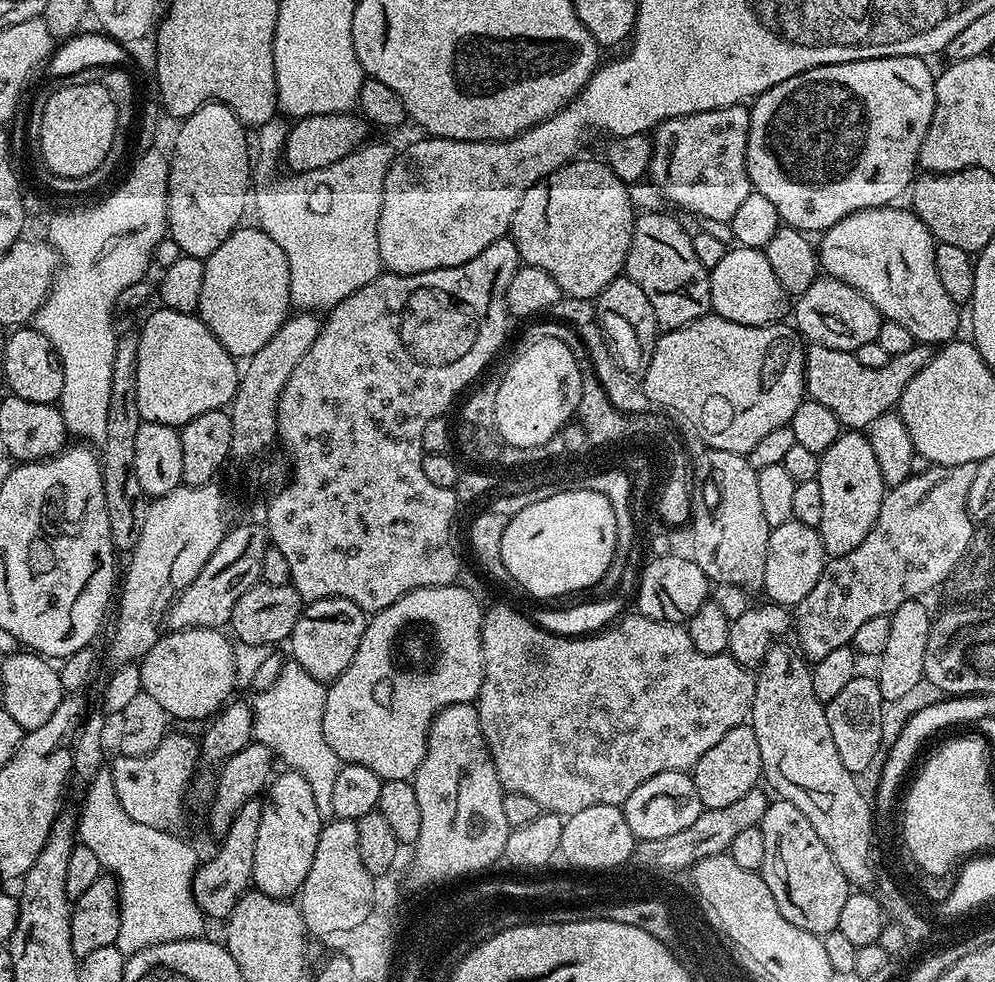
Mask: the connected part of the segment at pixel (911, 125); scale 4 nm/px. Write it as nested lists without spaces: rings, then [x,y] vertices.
[[[883,56],[873,60],[855,60],[845,64],[823,64],[800,72],[794,78],[786,78],[778,86],[760,93],[755,97],[750,111],[750,130],[748,131],[748,145],[746,146],[746,162],[748,163],[748,177],[753,189],[774,202],[781,221],[789,228],[797,228],[805,234],[823,234],[830,226],[854,214],[858,210],[867,208],[882,208],[897,203],[900,195],[911,189],[914,177],[918,172],[920,147],[922,138],[926,138],[926,130],[930,130],[930,122],[934,118],[936,105],[936,76],[928,69],[929,61],[918,56]]]

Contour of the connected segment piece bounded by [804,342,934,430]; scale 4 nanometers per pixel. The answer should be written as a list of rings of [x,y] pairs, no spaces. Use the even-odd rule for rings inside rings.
[[[916,342],[910,350],[906,350],[906,354],[891,357],[886,366],[878,366],[878,370],[874,370],[870,366],[862,366],[855,352],[830,350],[830,346],[812,344],[807,349],[804,362],[804,387],[807,395],[813,400],[822,402],[822,406],[826,406],[826,410],[830,410],[845,429],[867,430],[874,422],[874,418],[893,411],[899,405],[906,386],[910,386],[910,378],[914,378],[918,370],[925,368],[932,361],[933,355],[933,349],[929,345]]]

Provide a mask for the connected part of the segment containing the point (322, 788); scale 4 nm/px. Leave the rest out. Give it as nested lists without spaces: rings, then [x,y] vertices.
[[[293,660],[283,663],[275,682],[267,689],[256,694],[256,698],[251,701],[250,707],[253,714],[253,739],[271,750],[273,757],[276,757],[284,766],[302,774],[306,778],[306,783],[310,786],[310,791],[314,794],[314,803],[318,805],[318,814],[321,821],[327,822],[334,817],[333,791],[334,781],[338,778],[338,770],[342,766],[342,761],[334,750],[330,750],[330,742],[322,734],[322,716],[325,713],[325,694],[327,687],[319,680],[313,678],[306,670],[302,670]]]

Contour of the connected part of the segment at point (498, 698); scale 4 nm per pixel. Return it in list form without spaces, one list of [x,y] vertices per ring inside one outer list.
[[[496,604],[484,612],[484,621],[480,627],[484,681],[474,703],[480,715],[482,734],[488,743],[488,753],[492,755],[500,786],[505,792],[526,794],[527,797],[534,798],[534,802],[538,802],[542,810],[554,812],[561,818],[578,814],[578,810],[586,810],[586,806],[623,805],[624,800],[630,798],[630,794],[634,794],[634,790],[638,790],[638,786],[642,786],[642,782],[646,782],[654,774],[688,772],[695,768],[698,758],[702,758],[706,750],[710,750],[717,742],[722,742],[722,738],[730,734],[730,730],[751,717],[756,678],[749,669],[742,667],[734,657],[727,654],[707,656],[699,652],[694,642],[690,642],[687,627],[652,620],[649,616],[639,614],[627,616],[595,634],[560,636],[547,632],[532,618],[524,617],[522,613],[515,612],[504,604]]]

